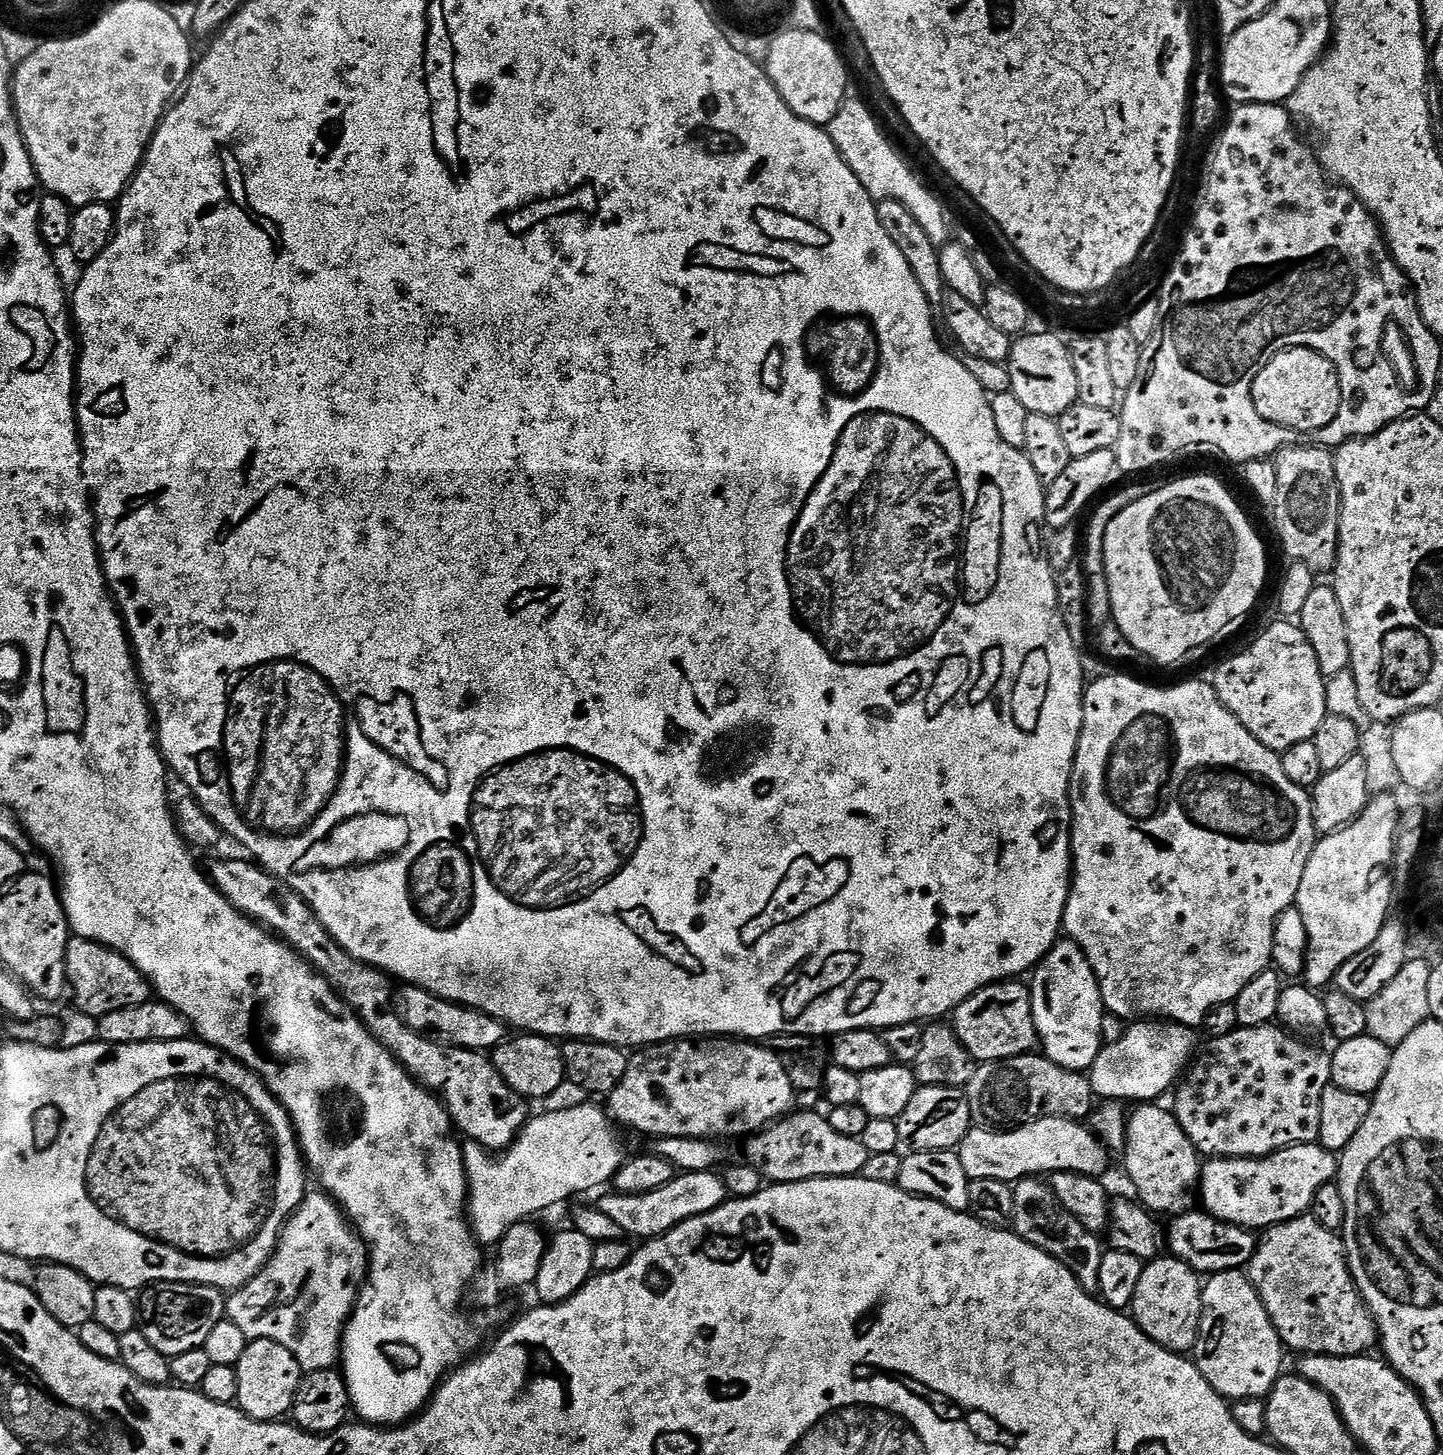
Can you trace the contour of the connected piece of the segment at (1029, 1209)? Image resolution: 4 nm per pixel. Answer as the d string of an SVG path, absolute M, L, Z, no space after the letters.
M1025 1178L1013 1187L1014 1218L1010 1228L1016 1235L1021 1236L1030 1246L1050 1254L1062 1266L1066 1266L1076 1275L1076 1281L1089 1294L1099 1293L1098 1266L1102 1266L1102 1244L1098 1241L1097 1233L1088 1232L1086 1226L1074 1214L1070 1214L1058 1202L1047 1183L1040 1178Z

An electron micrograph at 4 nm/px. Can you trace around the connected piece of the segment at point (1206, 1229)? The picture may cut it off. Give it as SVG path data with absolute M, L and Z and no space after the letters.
M1185 1210L1171 1217L1172 1225L1166 1232L1166 1248L1171 1255L1178 1260L1185 1260L1197 1274L1215 1274L1217 1272L1234 1272L1247 1269L1252 1256L1256 1252L1258 1236L1255 1231L1240 1228L1237 1224L1227 1224L1221 1220L1216 1220L1203 1210Z

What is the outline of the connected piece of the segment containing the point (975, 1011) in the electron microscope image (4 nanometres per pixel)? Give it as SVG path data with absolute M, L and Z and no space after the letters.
M1009 978L1003 982L987 984L966 998L966 1002L959 1004L955 1012L951 1013L951 1027L956 1029L957 1038L973 1060L1009 1060L1011 1056L1031 1053L1037 1047L1032 993L1027 983L1020 983L1024 982Z

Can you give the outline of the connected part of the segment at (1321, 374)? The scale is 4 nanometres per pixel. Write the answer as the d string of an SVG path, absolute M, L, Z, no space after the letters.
M1286 350L1260 374L1254 396L1264 416L1292 428L1316 428L1326 424L1336 413L1336 408L1344 404L1342 372L1336 368L1336 360L1326 360L1312 350Z

